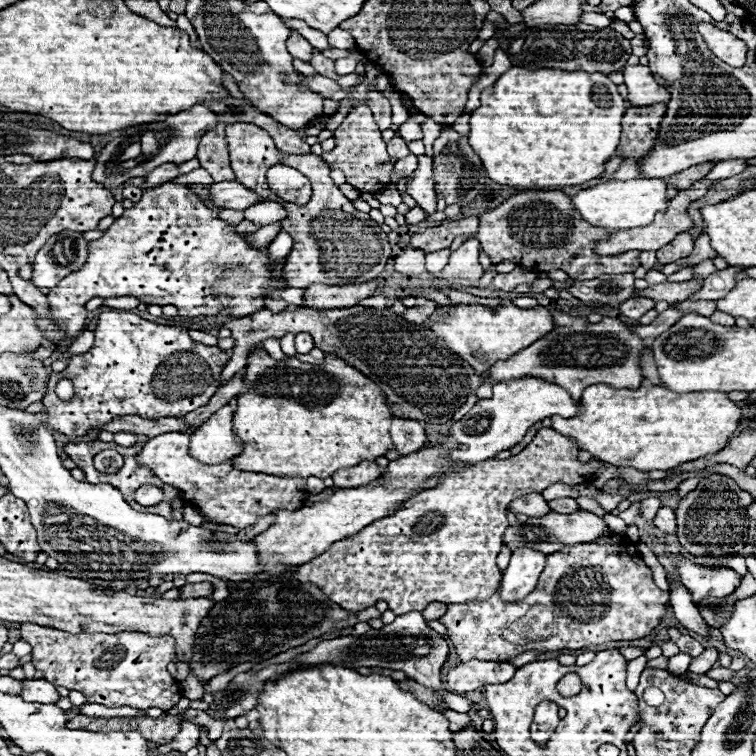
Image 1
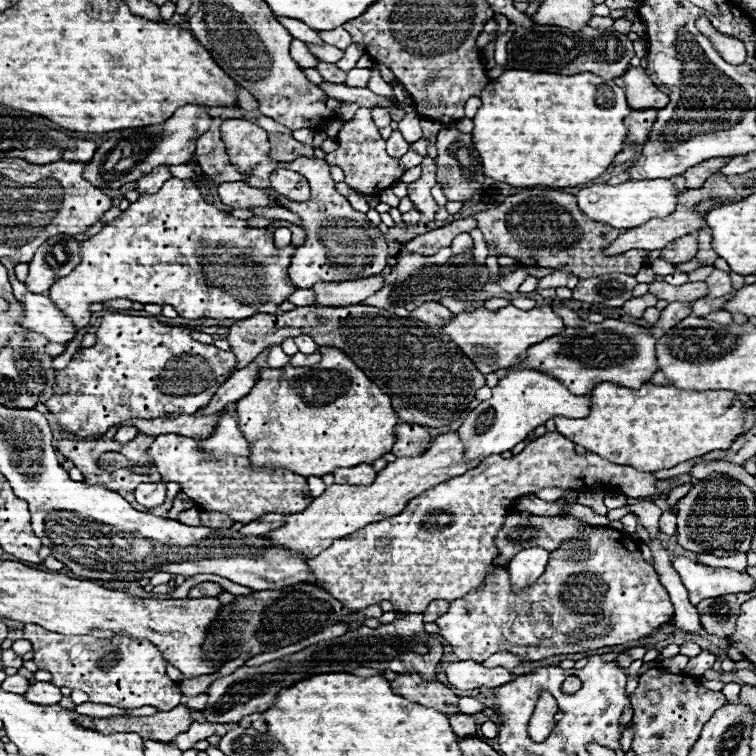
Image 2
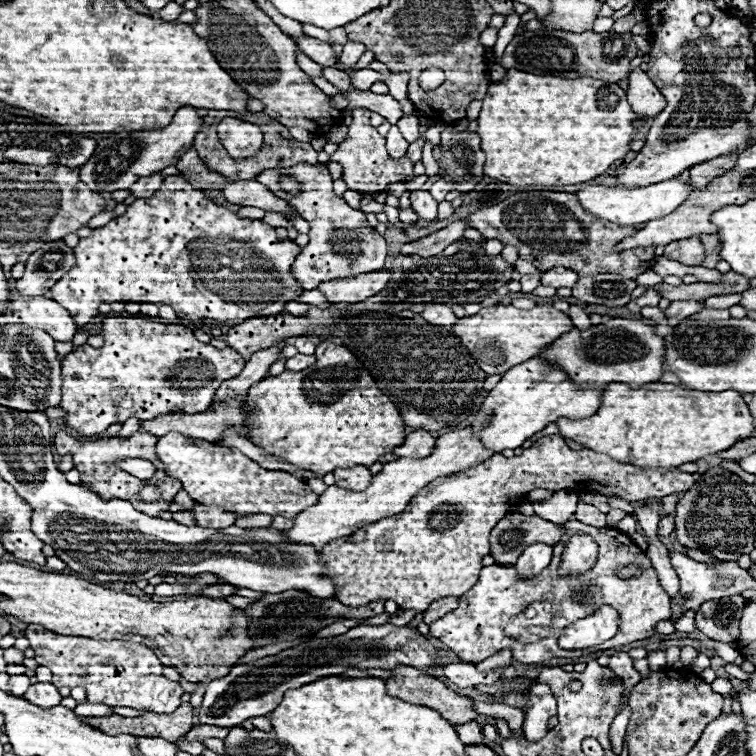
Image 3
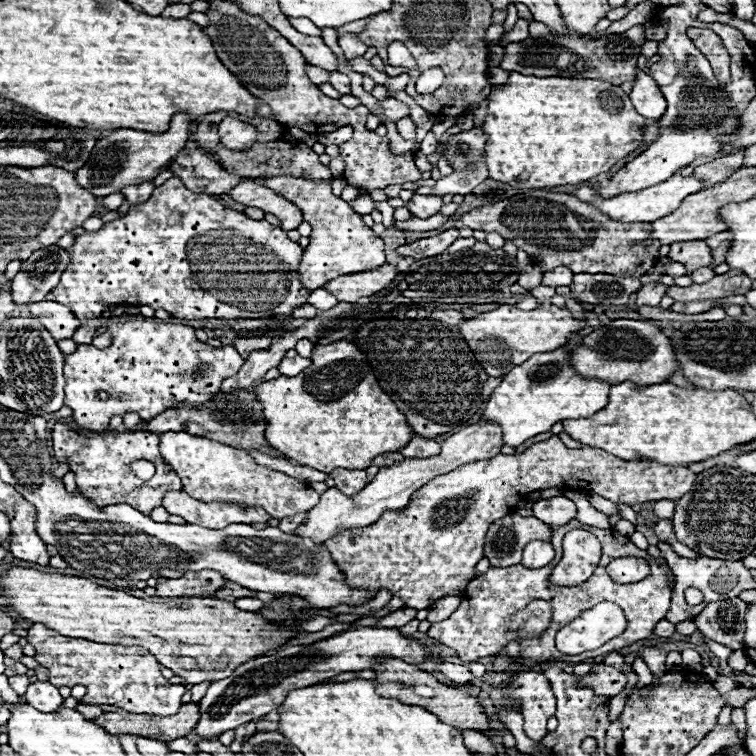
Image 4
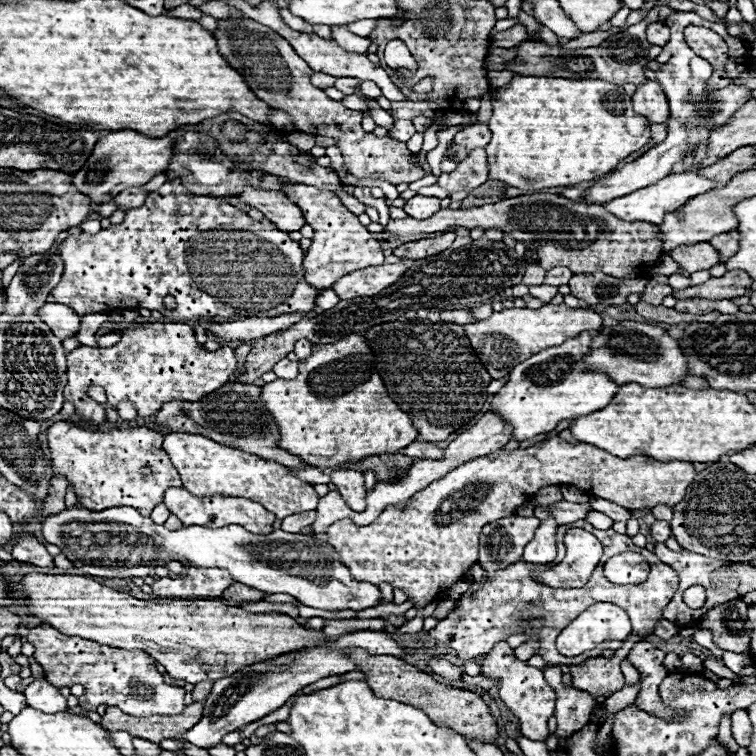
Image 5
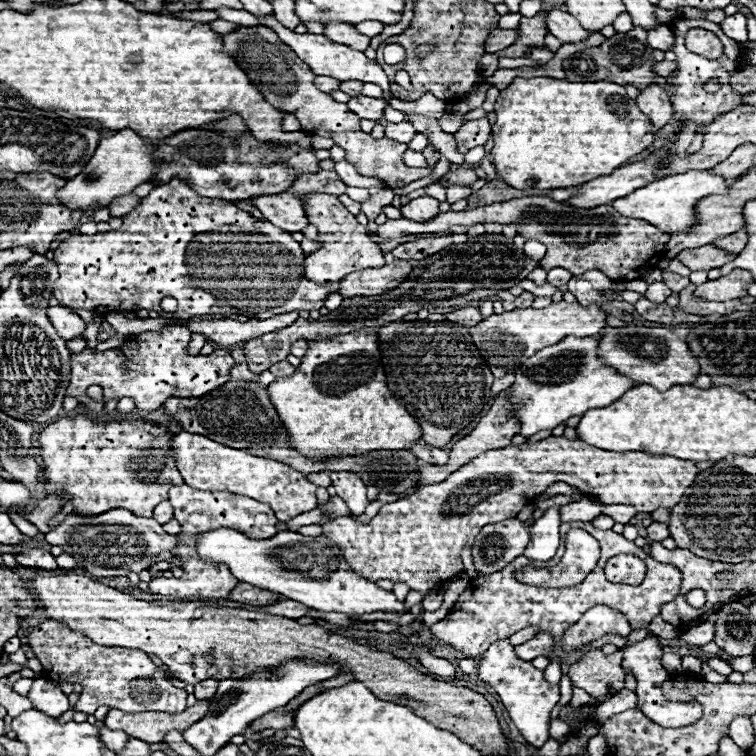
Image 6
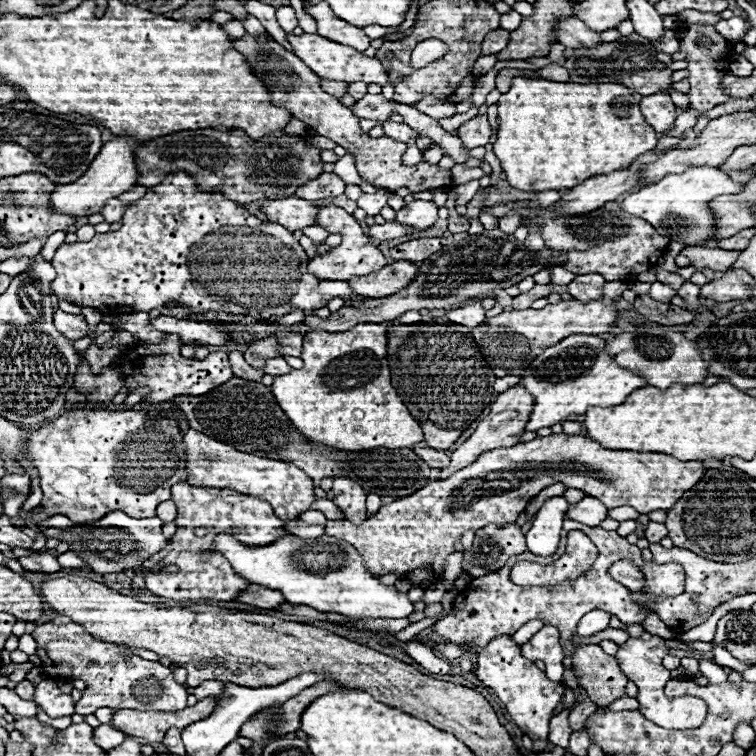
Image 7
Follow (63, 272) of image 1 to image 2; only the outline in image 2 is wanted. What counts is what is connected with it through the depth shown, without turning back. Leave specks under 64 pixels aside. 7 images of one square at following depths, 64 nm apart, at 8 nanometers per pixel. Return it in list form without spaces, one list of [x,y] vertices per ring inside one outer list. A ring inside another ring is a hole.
[[[56,236],[44,242],[28,264],[26,288],[32,292],[46,292],[54,284],[54,278],[68,276],[80,264],[80,242],[72,236]]]

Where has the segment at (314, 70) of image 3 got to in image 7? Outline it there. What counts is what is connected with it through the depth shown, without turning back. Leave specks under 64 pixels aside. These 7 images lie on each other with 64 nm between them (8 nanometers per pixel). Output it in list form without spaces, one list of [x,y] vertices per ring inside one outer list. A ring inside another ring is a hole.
[[[322,80],[322,88],[324,88],[324,92],[328,92],[328,94],[332,94],[336,98],[340,98],[340,96],[344,96],[348,92],[348,84],[344,84],[344,82],[328,82],[328,80]]]

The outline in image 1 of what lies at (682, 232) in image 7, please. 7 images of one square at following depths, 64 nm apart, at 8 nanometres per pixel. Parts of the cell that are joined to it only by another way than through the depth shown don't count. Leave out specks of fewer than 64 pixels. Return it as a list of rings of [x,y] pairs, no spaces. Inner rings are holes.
[[[662,178],[602,182],[572,196],[572,204],[576,210],[580,210],[582,218],[592,226],[610,228],[610,230],[628,230],[636,226],[648,226],[658,212],[664,212],[670,202],[666,192],[668,192],[668,184]]]

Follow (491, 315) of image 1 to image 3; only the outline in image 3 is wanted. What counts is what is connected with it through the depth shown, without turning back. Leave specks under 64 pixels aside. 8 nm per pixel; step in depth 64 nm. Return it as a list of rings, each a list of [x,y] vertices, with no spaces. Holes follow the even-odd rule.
[[[498,304],[482,308],[474,316],[460,318],[460,322],[452,326],[452,332],[462,340],[464,346],[468,346],[468,352],[472,354],[476,364],[488,376],[492,376],[492,374],[504,374],[512,366],[538,356],[540,350],[556,342],[556,338],[560,338],[572,328],[574,324],[568,318],[568,314],[556,310],[552,304],[540,304],[532,310],[518,310],[512,304],[508,306]]]

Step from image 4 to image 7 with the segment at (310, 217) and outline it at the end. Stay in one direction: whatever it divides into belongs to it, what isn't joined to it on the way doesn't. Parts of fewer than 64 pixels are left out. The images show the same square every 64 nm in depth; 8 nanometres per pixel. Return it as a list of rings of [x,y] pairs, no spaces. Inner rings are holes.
[[[318,206],[318,226],[326,228],[330,234],[340,234],[342,236],[342,244],[336,246],[330,254],[326,256],[316,256],[308,262],[308,272],[322,278],[322,280],[348,280],[354,276],[364,276],[364,274],[372,274],[380,268],[384,268],[386,256],[370,242],[370,238],[362,232],[362,226],[354,220],[352,214],[344,212],[338,206]]]

